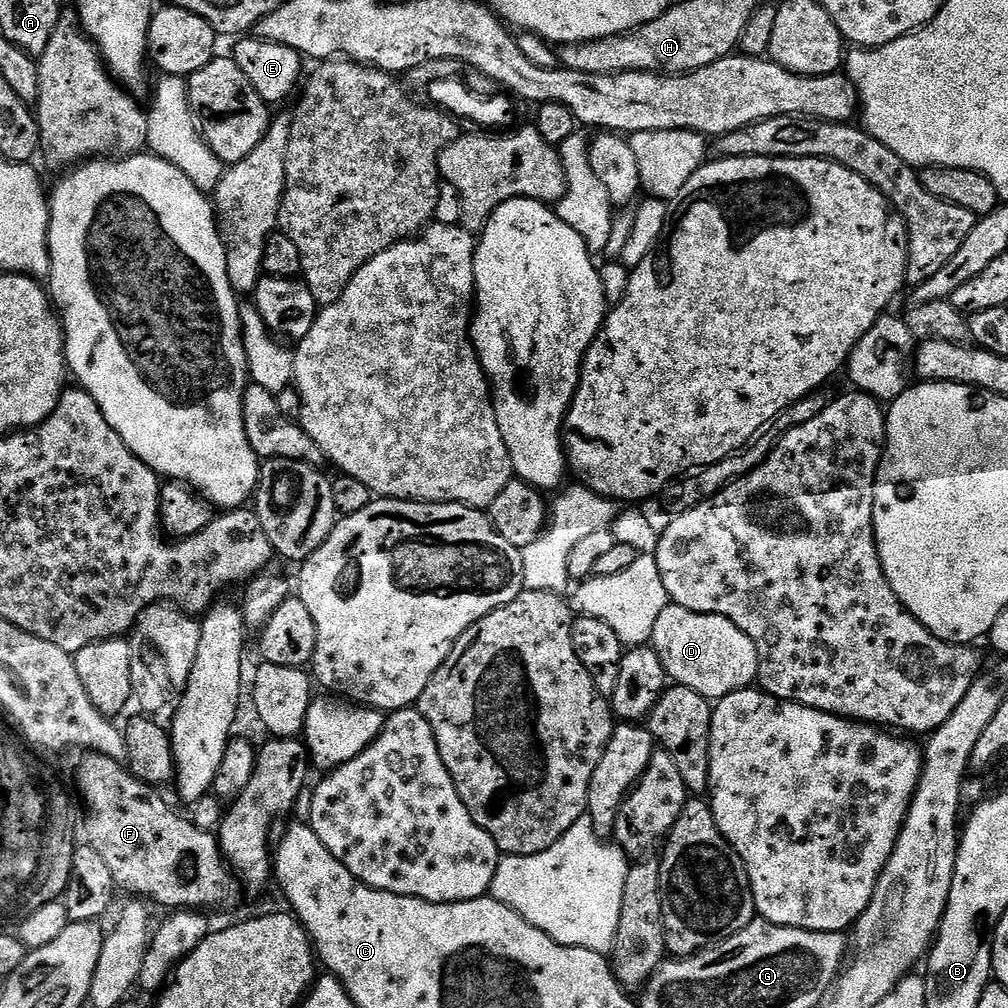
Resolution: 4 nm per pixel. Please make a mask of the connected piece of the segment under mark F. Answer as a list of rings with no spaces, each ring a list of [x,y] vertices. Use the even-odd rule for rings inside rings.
[[[97,752],[81,756],[84,757],[76,768],[76,788],[88,811],[87,843],[106,861],[106,867],[121,893],[132,892],[128,894],[153,905],[161,904],[164,910],[209,910],[226,903],[235,894],[237,881],[220,853],[219,839],[212,832],[202,830],[191,819],[184,817],[183,820],[156,793],[159,791],[153,785],[139,780],[121,761]]]

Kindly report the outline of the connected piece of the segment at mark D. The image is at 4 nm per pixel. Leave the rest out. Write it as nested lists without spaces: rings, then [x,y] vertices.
[[[670,602],[654,626],[650,644],[658,658],[662,658],[669,681],[702,694],[709,702],[755,685],[760,675],[758,650],[754,642],[750,642],[750,638],[742,634],[734,622],[714,614],[686,610]]]

